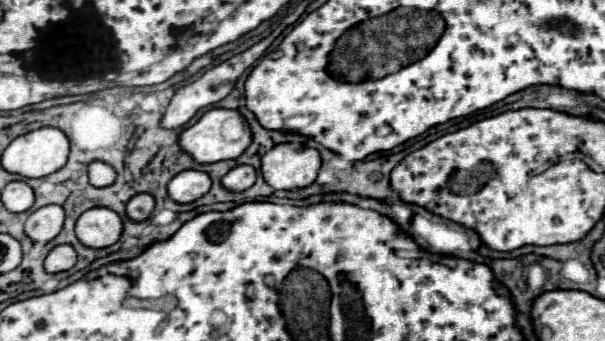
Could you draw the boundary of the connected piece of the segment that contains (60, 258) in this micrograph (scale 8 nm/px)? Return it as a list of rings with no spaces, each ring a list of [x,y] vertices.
[[[58,245],[54,247],[46,261],[44,261],[44,269],[48,273],[60,273],[60,271],[68,271],[76,265],[76,251],[70,245]]]

